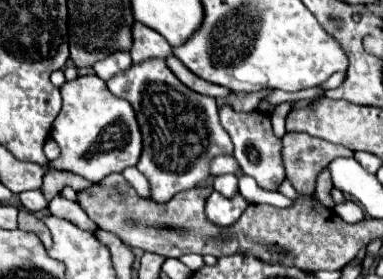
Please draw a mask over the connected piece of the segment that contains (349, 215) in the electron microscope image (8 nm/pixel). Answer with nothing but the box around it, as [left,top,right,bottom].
[333,198,363,222]

